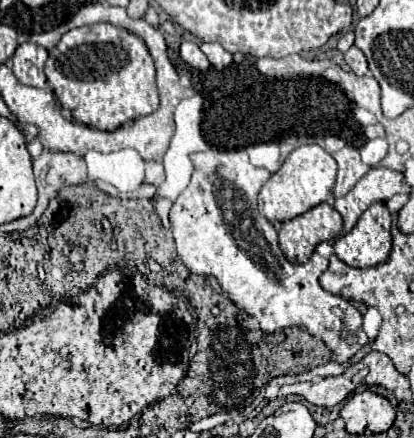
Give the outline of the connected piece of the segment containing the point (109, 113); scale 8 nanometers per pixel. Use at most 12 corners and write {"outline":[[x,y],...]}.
{"outline":[[68,31],[44,73],[64,111],[114,131],[158,109],[146,43]]}

